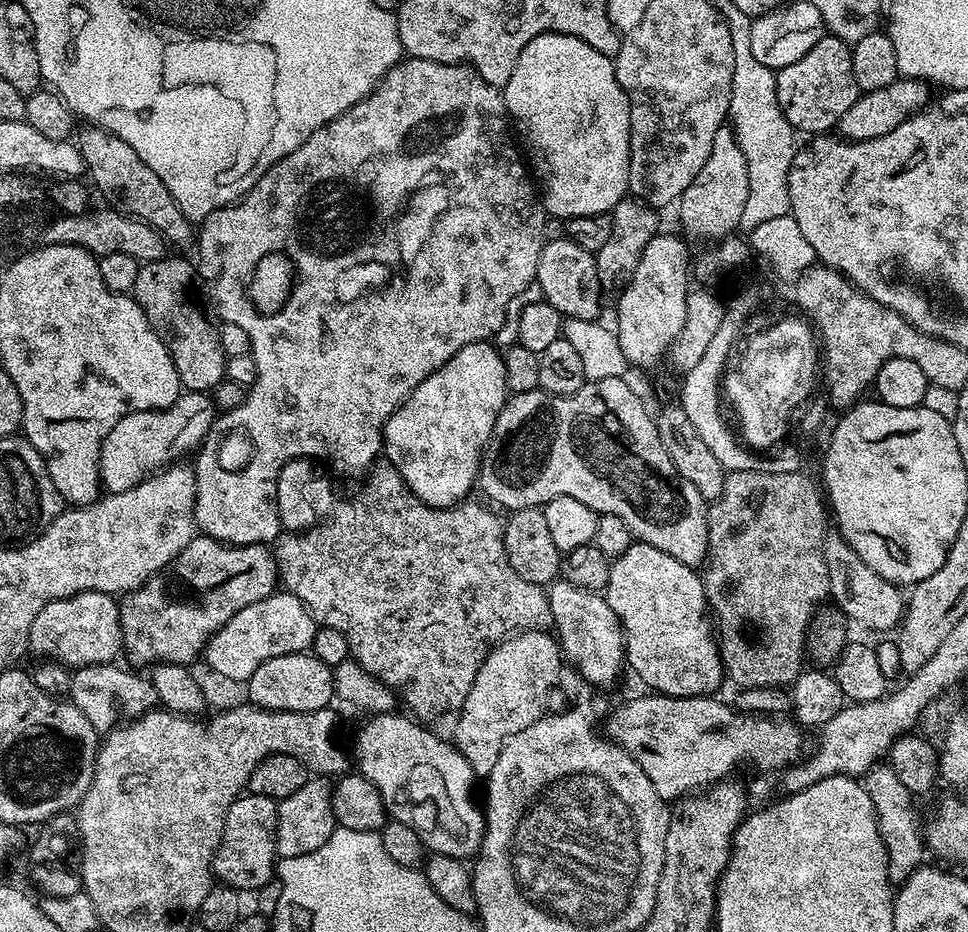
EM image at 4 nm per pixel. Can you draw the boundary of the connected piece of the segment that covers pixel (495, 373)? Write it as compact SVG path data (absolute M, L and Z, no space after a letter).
M477 342L462 346L450 362L423 380L384 423L382 452L387 463L396 467L418 499L435 508L461 503L474 488L484 447L510 395L504 358L494 345Z

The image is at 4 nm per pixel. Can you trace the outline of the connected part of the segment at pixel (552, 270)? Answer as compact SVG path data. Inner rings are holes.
M567 238L545 243L542 254L538 258L536 284L543 299L547 300L554 310L558 310L561 317L570 320L599 321L600 295L602 289L598 278L598 266L595 255L574 241Z

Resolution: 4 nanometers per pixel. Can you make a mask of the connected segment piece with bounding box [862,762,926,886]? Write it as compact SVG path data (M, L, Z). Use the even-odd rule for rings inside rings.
M880 762L873 765L871 771L865 773L862 783L870 795L871 804L875 808L876 825L886 846L887 876L893 886L904 884L906 878L923 863L922 856L926 854L920 821L914 810L914 797L891 768L891 765Z

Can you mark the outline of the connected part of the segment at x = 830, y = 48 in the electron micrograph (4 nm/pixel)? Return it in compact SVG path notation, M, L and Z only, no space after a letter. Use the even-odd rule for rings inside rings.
M825 34L798 62L779 69L775 73L778 105L788 123L797 133L828 134L839 125L840 116L854 106L858 89L854 82L854 70L850 67L850 48L837 36Z

